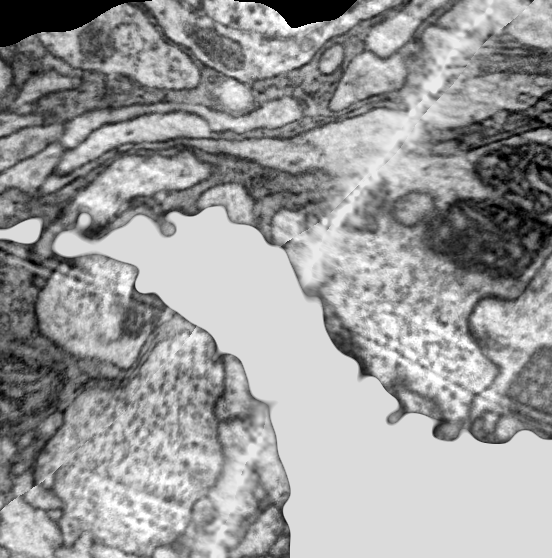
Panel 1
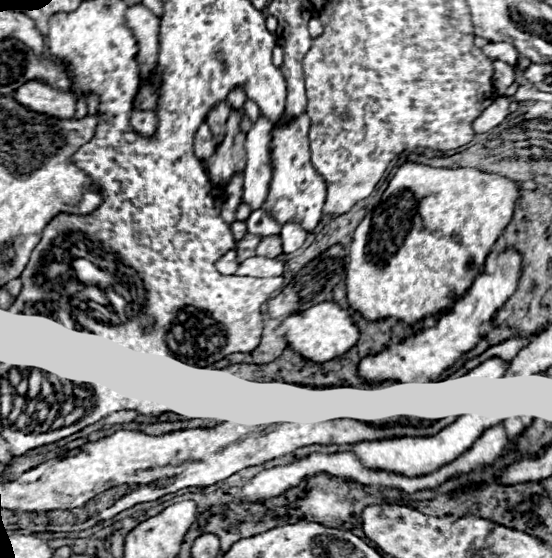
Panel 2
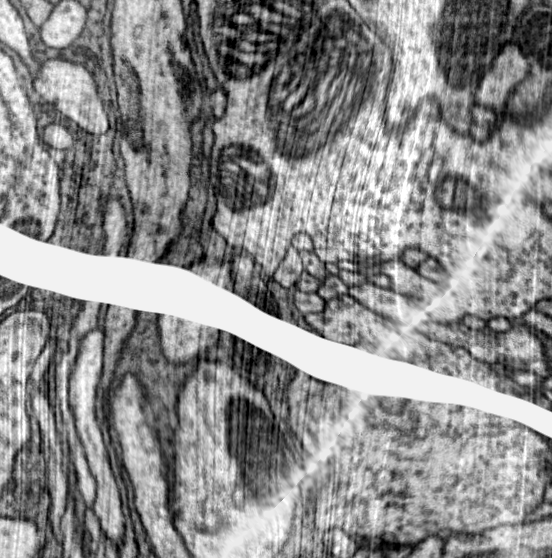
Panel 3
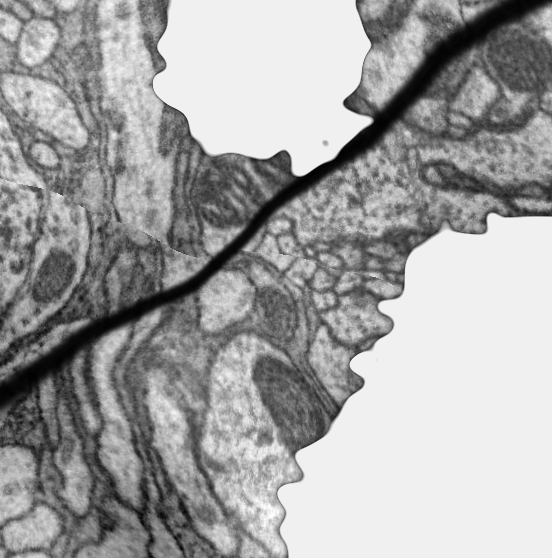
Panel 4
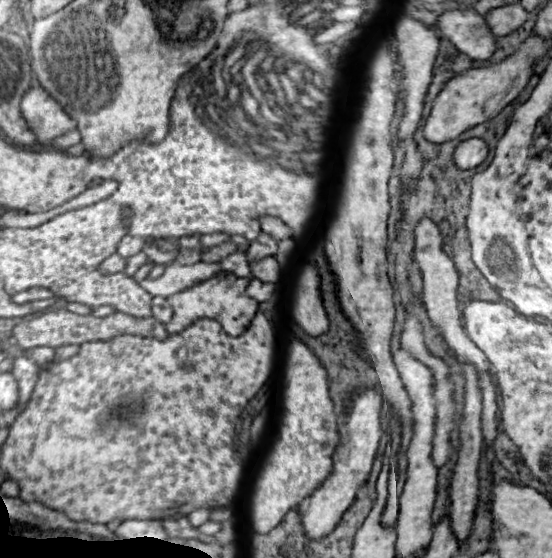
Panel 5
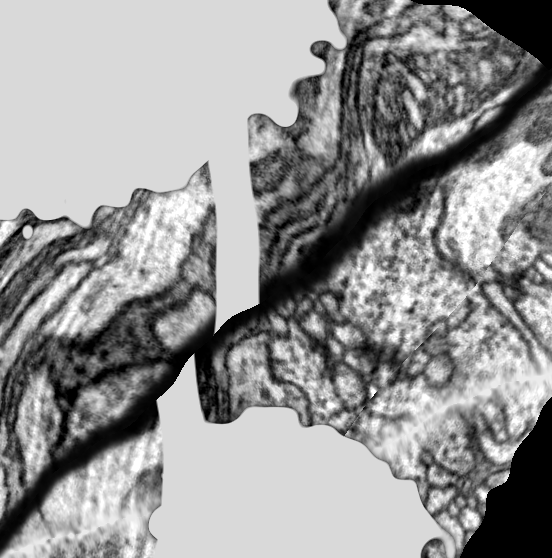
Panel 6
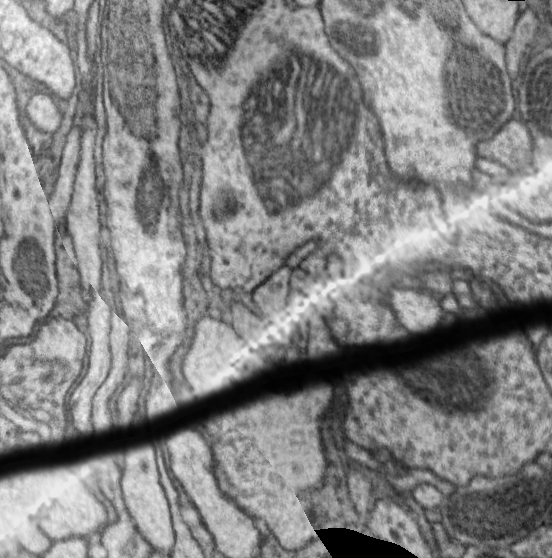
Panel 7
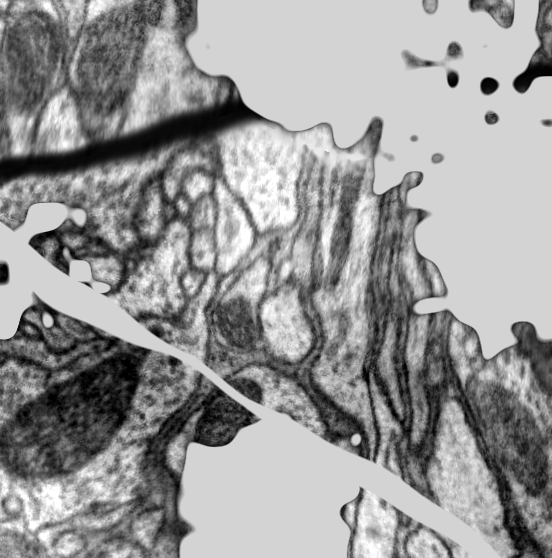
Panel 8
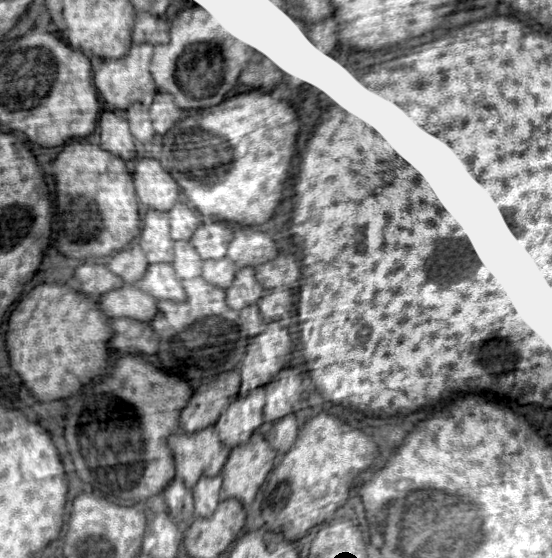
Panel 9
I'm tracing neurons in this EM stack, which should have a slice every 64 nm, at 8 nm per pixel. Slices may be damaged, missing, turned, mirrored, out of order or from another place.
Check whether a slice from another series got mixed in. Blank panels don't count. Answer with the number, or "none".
9

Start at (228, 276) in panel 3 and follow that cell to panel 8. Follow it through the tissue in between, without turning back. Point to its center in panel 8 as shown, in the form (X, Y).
(286, 336)

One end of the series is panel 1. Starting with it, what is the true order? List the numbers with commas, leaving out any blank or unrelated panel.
1, 2, 3, 4, 5, 6, 7, 8

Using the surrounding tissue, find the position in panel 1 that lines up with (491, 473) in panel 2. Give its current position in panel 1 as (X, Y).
(76, 116)

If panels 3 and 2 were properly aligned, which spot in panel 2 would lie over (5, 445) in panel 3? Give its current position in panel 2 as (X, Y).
(492, 534)

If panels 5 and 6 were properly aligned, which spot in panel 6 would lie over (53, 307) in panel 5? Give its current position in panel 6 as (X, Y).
(467, 424)

